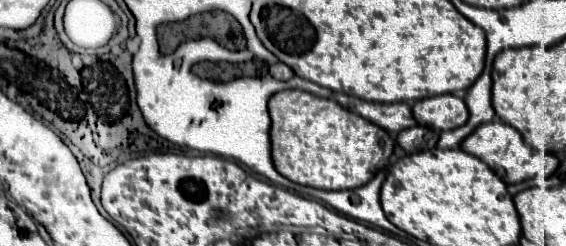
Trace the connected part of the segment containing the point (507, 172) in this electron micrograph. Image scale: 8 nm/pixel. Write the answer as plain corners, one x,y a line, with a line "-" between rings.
492,120
486,124
480,124
462,144
460,148
476,158
480,158
484,164
488,164
506,184
516,184
528,178
534,178
538,174
538,170
542,170
546,166
548,156
540,154
538,150
532,150
520,136
520,132
516,132
512,126
504,124
502,120

